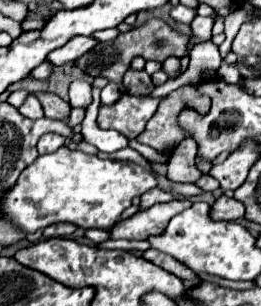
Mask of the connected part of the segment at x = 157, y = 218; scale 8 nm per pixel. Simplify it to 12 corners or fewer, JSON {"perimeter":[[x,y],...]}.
{"perimeter":[[174,199],[138,211],[114,225],[112,239],[146,239],[164,233],[192,201]]}

